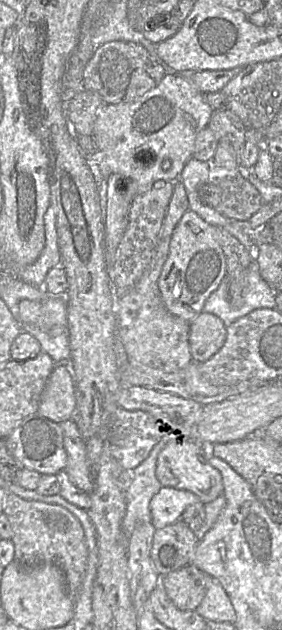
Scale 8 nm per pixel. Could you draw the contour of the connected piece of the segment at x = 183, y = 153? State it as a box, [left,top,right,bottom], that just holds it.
[92,73,214,195]

